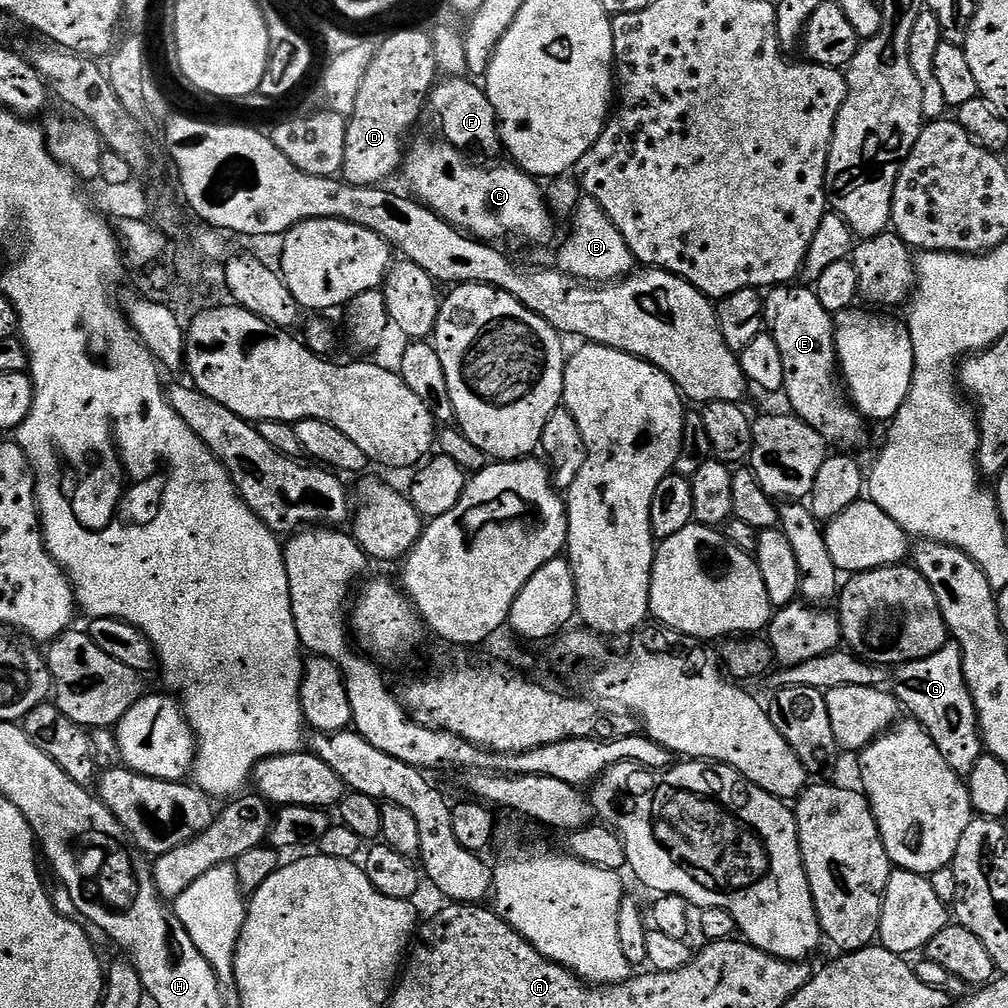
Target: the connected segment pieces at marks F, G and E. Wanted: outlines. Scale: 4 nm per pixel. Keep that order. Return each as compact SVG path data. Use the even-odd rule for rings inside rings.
M467 75L437 79L428 94L427 107L430 112L432 108L433 114L440 119L443 139L453 144L459 152L485 152L488 156L496 156L502 152L500 125L496 123L496 111L494 106L490 106L487 91L476 84L479 83Z
M949 642L942 646L942 650L930 654L926 658L911 660L909 664L899 665L891 677L890 691L900 701L903 711L928 731L934 746L938 746L942 758L946 758L946 762L950 762L952 769L961 774L971 772L982 754L982 741L976 707L972 701L972 695L968 692L968 683L964 677L964 655L959 644Z
M776 286L764 296L764 323L771 332L774 342L778 342L778 350L782 354L782 370L784 371L783 395L788 395L788 404L793 413L805 420L807 424L829 445L845 444L845 449L856 450L864 440L866 421L852 407L841 381L838 379L836 363L836 325L833 313L824 309L818 302L815 291L808 286Z

